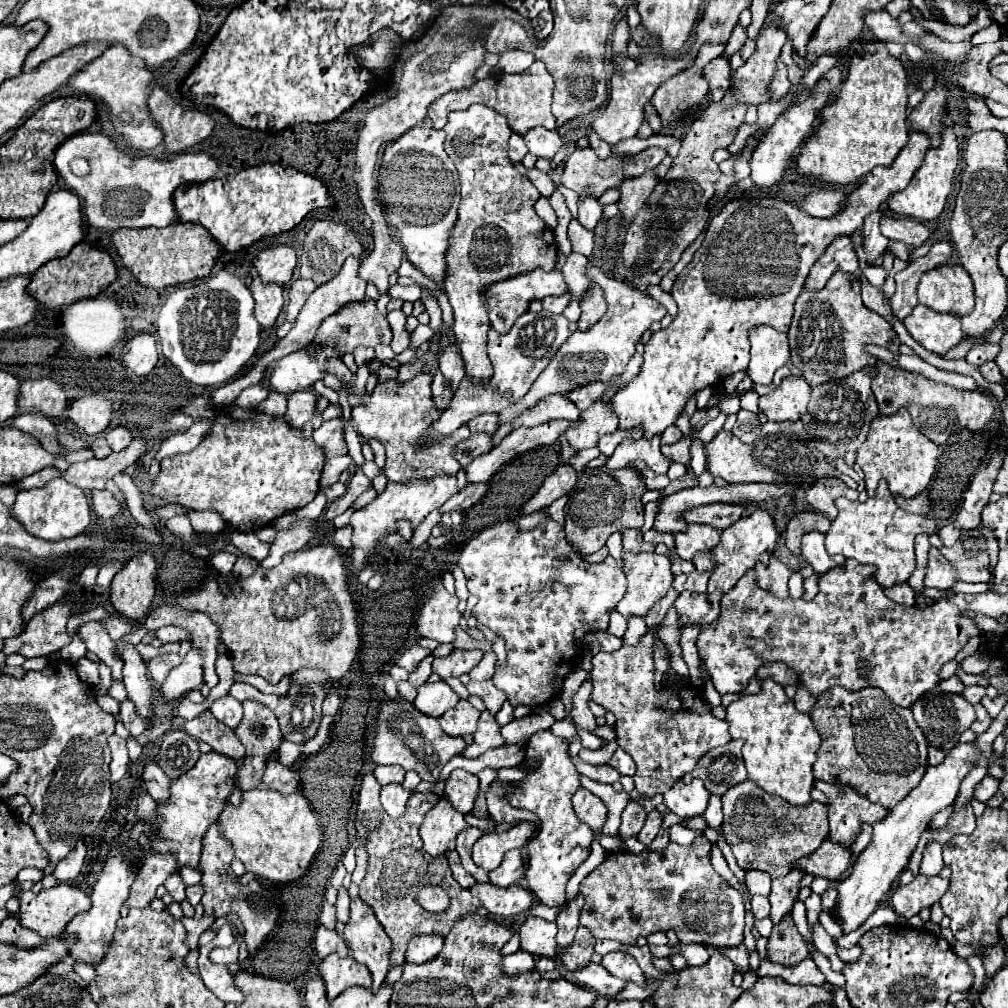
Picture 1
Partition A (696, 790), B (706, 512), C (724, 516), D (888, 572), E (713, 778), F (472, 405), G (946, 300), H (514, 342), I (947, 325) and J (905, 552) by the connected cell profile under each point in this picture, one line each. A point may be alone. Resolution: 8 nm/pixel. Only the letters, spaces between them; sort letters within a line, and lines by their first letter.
A
B C
D J
E
F H
G
I

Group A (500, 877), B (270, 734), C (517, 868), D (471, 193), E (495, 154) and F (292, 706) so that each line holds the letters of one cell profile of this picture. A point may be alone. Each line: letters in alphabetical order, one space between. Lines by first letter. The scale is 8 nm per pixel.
A C
B
D E
F

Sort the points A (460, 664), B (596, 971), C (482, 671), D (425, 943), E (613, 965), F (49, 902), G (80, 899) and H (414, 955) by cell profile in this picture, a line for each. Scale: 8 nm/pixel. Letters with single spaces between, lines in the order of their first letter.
A
B
C
D H
E
F G

